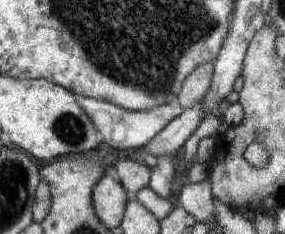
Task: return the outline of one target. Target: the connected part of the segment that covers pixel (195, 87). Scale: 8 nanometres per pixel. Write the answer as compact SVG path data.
M208 63L199 66L195 71L192 71L192 74L186 77L181 93L179 94L179 105L182 110L192 108L206 96L212 82L213 64Z

